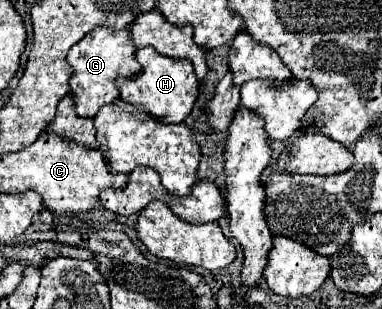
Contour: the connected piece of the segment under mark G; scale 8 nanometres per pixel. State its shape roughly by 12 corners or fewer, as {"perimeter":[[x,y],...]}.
{"perimeter":[[94,28],[70,48],[76,112],[120,98],[142,68],[130,30]]}

